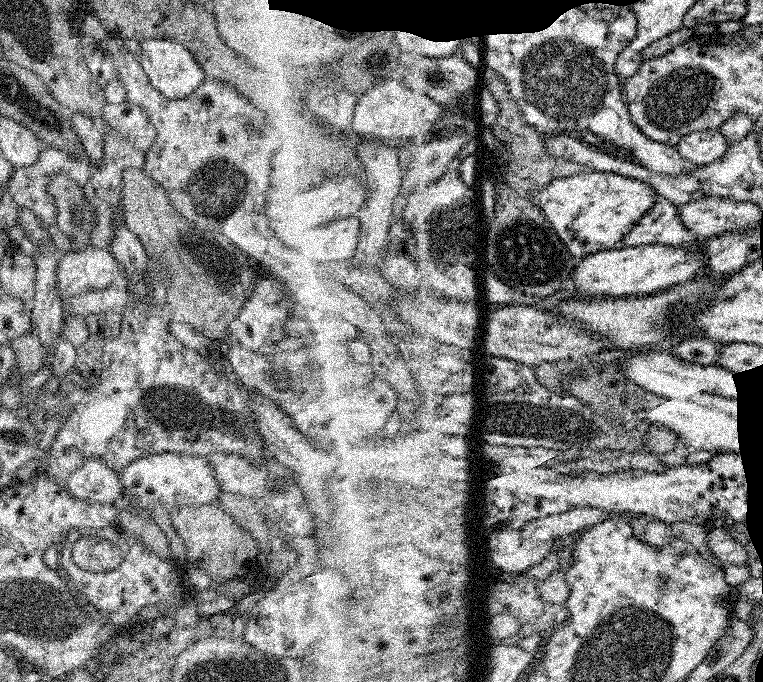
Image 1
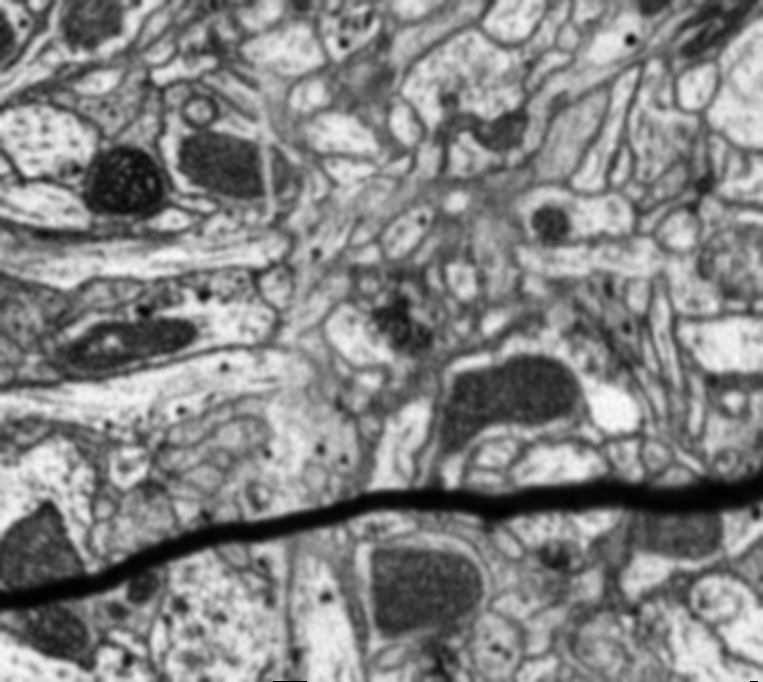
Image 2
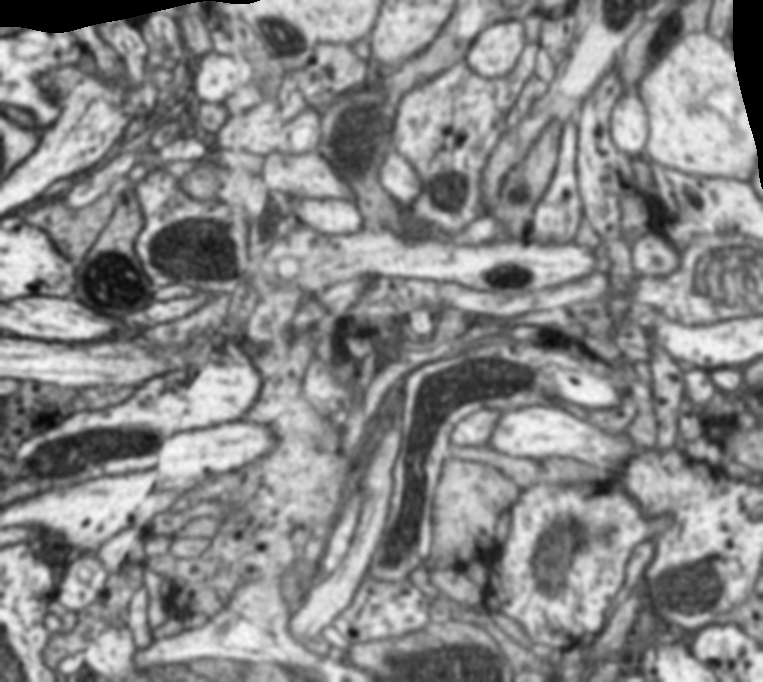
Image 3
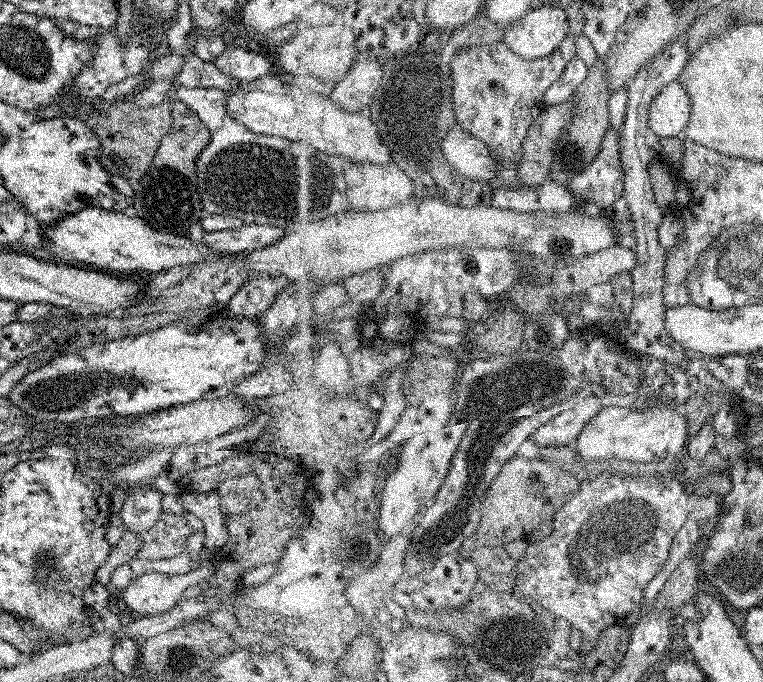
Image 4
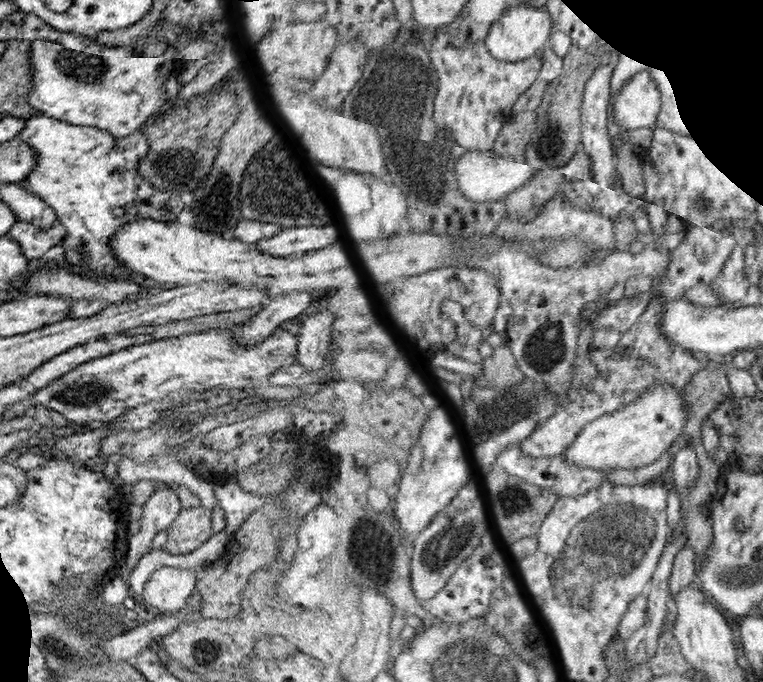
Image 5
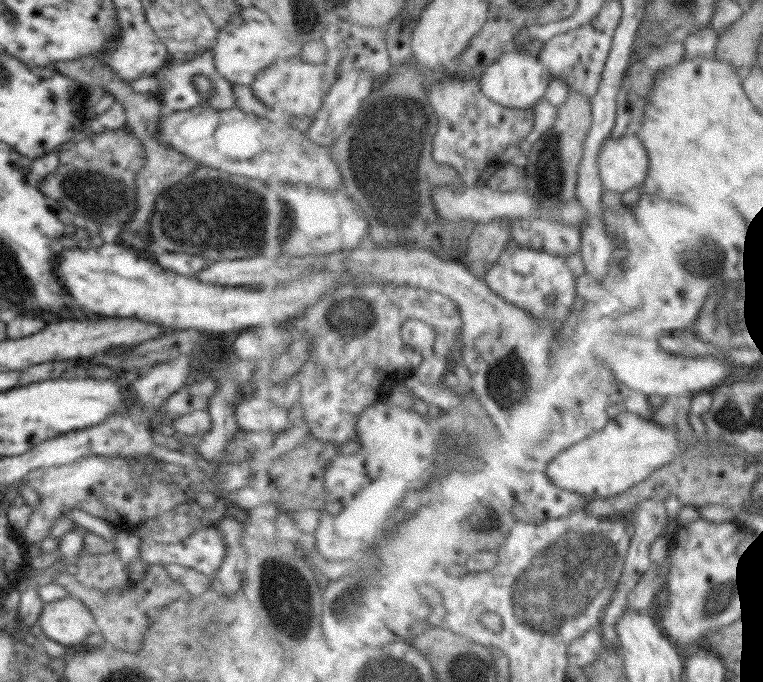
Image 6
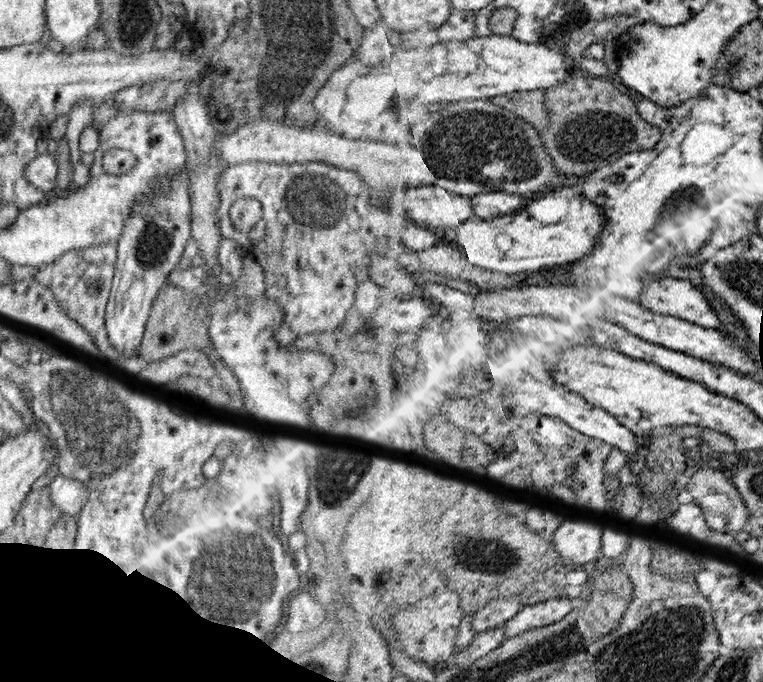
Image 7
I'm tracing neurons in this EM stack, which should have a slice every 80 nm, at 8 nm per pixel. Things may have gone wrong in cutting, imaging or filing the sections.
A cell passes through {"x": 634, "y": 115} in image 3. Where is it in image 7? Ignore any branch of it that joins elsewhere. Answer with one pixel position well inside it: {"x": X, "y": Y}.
{"x": 70, "y": 10}

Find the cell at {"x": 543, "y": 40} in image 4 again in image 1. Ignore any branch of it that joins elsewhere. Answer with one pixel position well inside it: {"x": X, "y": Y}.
{"x": 169, "y": 68}

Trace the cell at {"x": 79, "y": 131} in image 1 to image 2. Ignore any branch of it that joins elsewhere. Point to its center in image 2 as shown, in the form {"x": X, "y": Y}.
{"x": 594, "y": 176}

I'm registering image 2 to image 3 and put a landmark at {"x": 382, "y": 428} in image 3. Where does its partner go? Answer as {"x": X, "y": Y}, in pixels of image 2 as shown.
{"x": 401, "y": 408}

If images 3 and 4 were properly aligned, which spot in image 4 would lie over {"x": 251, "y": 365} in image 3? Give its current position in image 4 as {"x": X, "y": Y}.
{"x": 268, "y": 338}

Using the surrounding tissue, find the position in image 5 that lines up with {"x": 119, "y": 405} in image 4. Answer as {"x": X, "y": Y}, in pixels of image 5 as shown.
{"x": 161, "y": 397}

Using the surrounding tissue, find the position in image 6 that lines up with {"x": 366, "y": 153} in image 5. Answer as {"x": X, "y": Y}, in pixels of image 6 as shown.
{"x": 329, "y": 178}

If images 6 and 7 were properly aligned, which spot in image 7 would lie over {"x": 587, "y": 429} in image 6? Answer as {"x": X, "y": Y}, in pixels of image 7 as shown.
{"x": 77, "y": 310}

